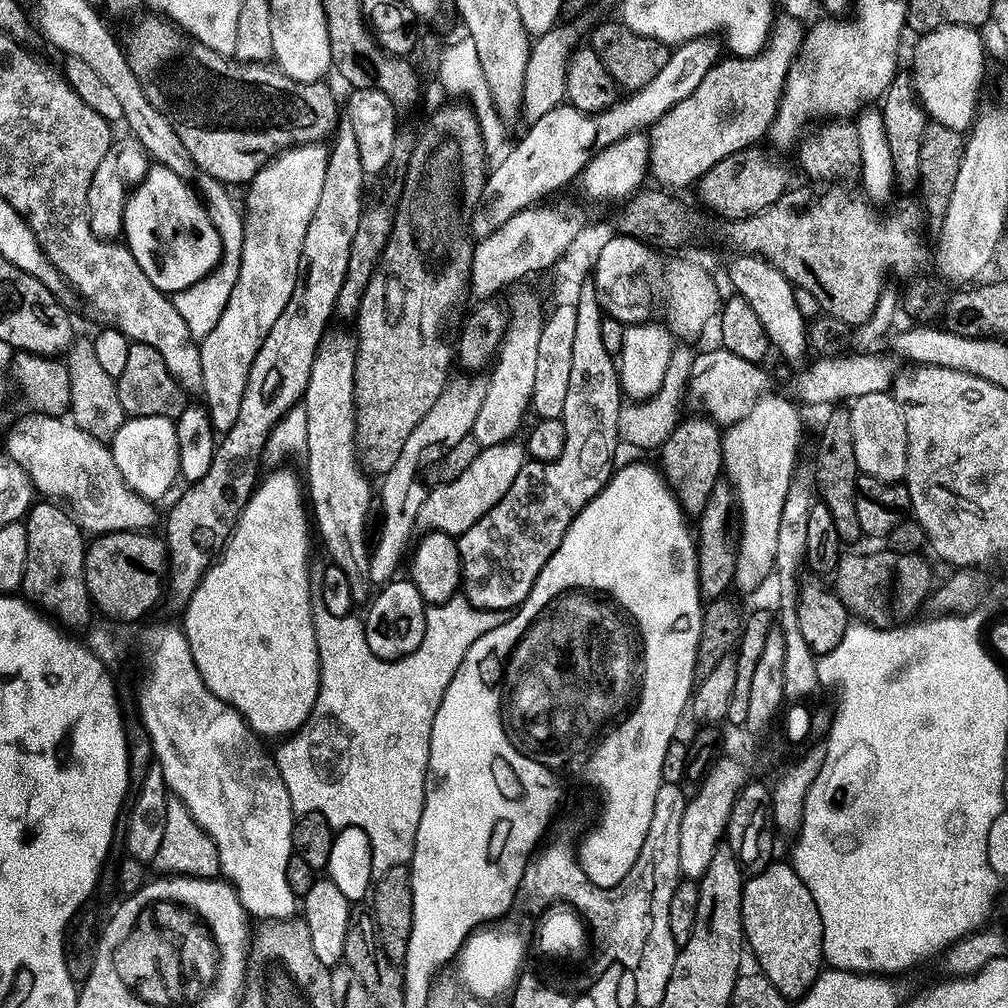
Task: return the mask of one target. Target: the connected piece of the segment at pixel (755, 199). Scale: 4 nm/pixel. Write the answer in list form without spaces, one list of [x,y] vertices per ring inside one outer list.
[[[760,146],[743,148],[726,158],[722,162],[714,165],[703,178],[698,181],[700,196],[704,199],[704,204],[712,212],[717,212],[718,217],[724,220],[746,219],[748,216],[758,215],[772,204],[776,204],[781,195],[786,191],[784,184],[784,172],[780,169],[780,164],[776,160],[771,160]]]

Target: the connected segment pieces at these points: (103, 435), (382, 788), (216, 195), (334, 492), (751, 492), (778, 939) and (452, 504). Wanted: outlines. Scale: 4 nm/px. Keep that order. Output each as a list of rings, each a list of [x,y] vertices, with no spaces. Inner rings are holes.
[[[73,339],[72,347],[66,353],[66,367],[70,382],[70,416],[77,428],[82,429],[92,439],[110,442],[124,424],[126,414],[118,402],[116,381],[98,363],[98,354],[94,354],[94,343],[91,339]],[[73,416],[73,417],[72,417]]]
[[[457,594],[445,604],[425,607],[422,642],[401,660],[380,660],[373,654],[360,618],[354,624],[358,632],[344,630],[344,638],[332,642],[328,638],[324,638],[324,642],[316,640],[320,659],[320,688],[316,701],[308,721],[281,743],[285,744],[274,752],[274,759],[290,794],[293,813],[320,816],[333,830],[358,827],[366,834],[372,851],[373,877],[378,878],[399,864],[411,865],[424,805],[434,714],[438,714],[442,694],[446,694],[446,686],[450,686],[450,678],[454,678],[470,646],[488,632],[496,632],[505,619],[505,613],[483,612],[481,608],[472,607],[463,595]]]
[[[199,173],[195,180],[198,194],[204,201],[207,216],[215,230],[219,232],[221,257],[219,263],[213,268],[211,274],[204,276],[184,291],[173,293],[171,297],[172,305],[178,314],[181,315],[186,328],[190,330],[192,337],[197,340],[203,339],[217,325],[218,320],[225,310],[226,302],[237,281],[238,270],[241,266],[241,252],[244,245],[244,230],[246,227],[243,215],[238,214],[238,210],[229,194],[231,192],[227,185],[212,175]]]
[[[329,331],[324,339],[320,341],[316,357],[312,363],[310,370],[310,382],[304,391],[304,399],[302,401],[306,410],[306,457],[308,456],[308,484],[306,480],[306,496],[310,501],[310,516],[314,521],[314,528],[320,531],[320,540],[324,543],[324,548],[328,551],[328,556],[335,567],[341,568],[346,574],[346,578],[352,584],[353,589],[360,590],[360,587],[369,583],[368,565],[370,544],[364,541],[364,527],[368,524],[368,507],[371,506],[372,500],[374,504],[374,488],[372,490],[369,477],[366,475],[363,468],[360,466],[358,453],[356,451],[356,399],[354,398],[354,370],[356,369],[356,341],[351,335],[348,336],[344,332]]]
[[[765,394],[753,406],[746,418],[726,428],[724,437],[723,475],[734,493],[738,505],[739,547],[736,549],[735,587],[744,592],[752,592],[764,579],[771,577],[775,566],[775,550],[778,543],[779,519],[782,517],[783,503],[792,477],[797,471],[796,451],[800,448],[802,422],[798,414],[799,407],[791,400],[780,396]]]
[[[773,862],[766,870],[749,875],[744,881],[742,890],[742,926],[747,951],[752,951],[759,971],[768,983],[773,984],[778,991],[795,1002],[808,992],[808,988],[819,978],[824,959],[824,927],[818,914],[818,906],[810,894],[810,890],[798,878],[796,869],[791,863]]]
[[[509,442],[495,444],[490,448],[480,448],[477,456],[468,465],[457,471],[454,482],[437,484],[425,495],[422,506],[417,510],[415,527],[421,533],[444,532],[447,536],[458,538],[478,518],[482,518],[510,490],[518,470],[526,463],[526,448],[523,443]]]

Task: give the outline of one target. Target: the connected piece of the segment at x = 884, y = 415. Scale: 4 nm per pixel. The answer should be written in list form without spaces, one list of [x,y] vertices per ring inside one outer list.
[[[888,392],[864,394],[853,400],[848,413],[853,431],[855,462],[860,472],[880,484],[899,483],[908,471],[908,439],[905,419],[895,397]]]

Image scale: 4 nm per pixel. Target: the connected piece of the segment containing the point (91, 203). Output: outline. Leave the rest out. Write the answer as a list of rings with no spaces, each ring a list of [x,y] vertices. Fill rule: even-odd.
[[[117,139],[112,147],[106,150],[106,158],[98,162],[98,170],[94,170],[94,178],[90,178],[90,190],[86,194],[90,230],[94,230],[100,240],[109,242],[115,241],[123,233],[124,207],[128,204],[130,190],[144,181],[150,167],[147,150],[136,139],[125,139]]]

